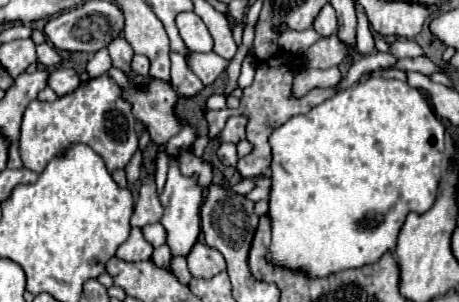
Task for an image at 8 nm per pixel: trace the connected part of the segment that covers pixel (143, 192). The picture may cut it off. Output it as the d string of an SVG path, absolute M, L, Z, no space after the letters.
M146 174L142 178L142 186L140 186L140 198L136 202L136 212L130 220L130 224L134 228L138 226L146 226L146 224L154 224L160 222L162 218L162 204L158 200L158 192L156 192L156 182L154 182L154 174Z

